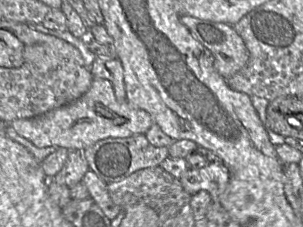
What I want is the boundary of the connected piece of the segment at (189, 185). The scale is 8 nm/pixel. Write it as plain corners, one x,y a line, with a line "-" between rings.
220,161
204,168
188,169
179,180
183,189
191,196
200,191
206,191
210,194
212,202
220,202
229,178
227,167

